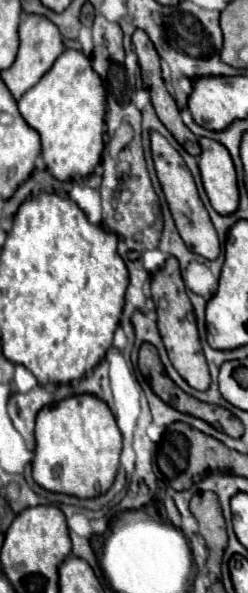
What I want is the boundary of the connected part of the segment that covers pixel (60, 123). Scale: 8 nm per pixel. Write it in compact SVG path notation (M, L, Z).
M64 50L48 76L18 100L22 118L42 138L42 158L46 170L56 180L72 180L74 176L90 176L100 162L104 148L104 88L100 76L92 72L90 60L78 50Z

